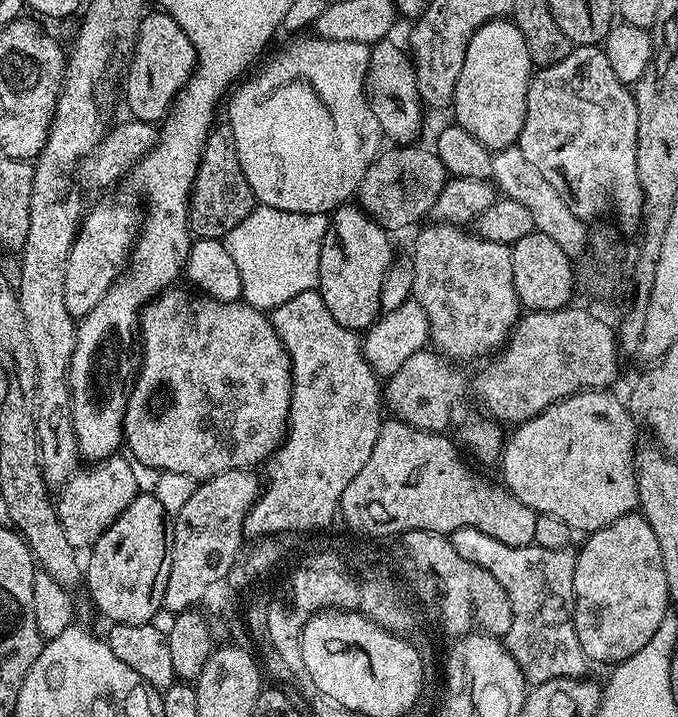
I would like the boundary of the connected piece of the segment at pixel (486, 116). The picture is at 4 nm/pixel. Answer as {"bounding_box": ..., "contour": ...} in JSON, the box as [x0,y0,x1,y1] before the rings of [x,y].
{"bounding_box":[451,18,534,150],"contour":[[[501,18],[486,22],[470,38],[466,46],[466,62],[462,62],[462,74],[458,74],[458,86],[454,86],[451,115],[456,115],[455,123],[469,131],[489,150],[513,147],[522,134],[522,126],[526,122],[526,98],[528,83],[534,75],[534,65],[526,50],[526,42],[522,42],[522,34],[511,19]]]}

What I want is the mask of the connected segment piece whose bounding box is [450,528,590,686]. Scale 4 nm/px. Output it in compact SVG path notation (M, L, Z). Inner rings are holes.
M459 528L450 533L454 550L458 550L466 562L474 562L486 570L498 581L498 586L506 590L506 598L510 598L512 607L512 629L502 638L502 643L508 653L518 662L525 681L535 686L542 682L550 682L554 678L574 678L579 680L589 675L590 661L582 650L582 642L578 642L576 627L572 621L574 614L574 566L576 552L571 547L550 550L530 543L521 548L506 546L506 542L498 542L498 538L490 538L490 534L482 534L473 528Z

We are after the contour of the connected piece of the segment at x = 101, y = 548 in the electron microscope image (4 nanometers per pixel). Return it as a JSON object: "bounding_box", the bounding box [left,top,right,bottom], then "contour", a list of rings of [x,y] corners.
{"bounding_box":[86,494,172,624],"contour":[[[137,494],[134,502],[96,539],[86,560],[86,584],[96,608],[112,624],[146,624],[164,608],[166,578],[170,578],[172,533],[170,515],[152,494]]]}

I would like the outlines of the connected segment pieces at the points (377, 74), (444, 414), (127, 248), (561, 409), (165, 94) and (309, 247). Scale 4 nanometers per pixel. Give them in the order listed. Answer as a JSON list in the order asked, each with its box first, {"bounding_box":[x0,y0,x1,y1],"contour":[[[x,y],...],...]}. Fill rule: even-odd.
[{"bounding_box":[368,39,426,146],"contour":[[[391,39],[379,40],[370,48],[368,63],[368,101],[374,110],[374,118],[378,122],[381,133],[392,139],[396,146],[408,146],[420,136],[420,127],[424,124],[426,109],[420,102],[416,71],[409,53]]]},{"bounding_box":[382,350,468,433],"contour":[[[425,350],[406,360],[393,376],[387,377],[382,388],[382,400],[393,417],[427,432],[447,433],[456,411],[468,396],[468,376],[463,367],[443,357],[435,350]]]},{"bounding_box":[62,204,142,318],"contour":[[[96,204],[92,209],[83,213],[78,225],[76,241],[72,244],[70,254],[66,258],[66,279],[62,282],[62,294],[66,298],[66,310],[74,318],[83,318],[102,302],[106,290],[121,276],[128,266],[133,247],[142,223],[141,209],[131,208],[128,204]]]},{"bounding_box":[498,390,640,534],"contour":[[[585,390],[576,392],[572,396],[567,396],[564,400],[556,400],[550,405],[545,412],[540,412],[534,418],[525,420],[524,423],[515,425],[511,429],[510,435],[505,439],[502,445],[500,459],[498,461],[498,469],[504,475],[502,479],[503,487],[514,494],[514,498],[518,498],[518,502],[526,502],[526,506],[530,506],[537,514],[545,516],[553,516],[554,518],[562,518],[562,522],[566,522],[566,526],[571,528],[573,533],[591,534],[599,530],[602,526],[610,526],[610,522],[614,522],[618,518],[635,513],[637,511],[640,499],[638,498],[638,486],[636,485],[636,461],[638,459],[638,443],[636,444],[636,431],[638,425],[632,418],[631,412],[628,411],[628,405],[623,399],[620,400],[615,396],[612,390]]]},{"bounding_box":[124,10,196,124],"contour":[[[159,10],[149,11],[140,20],[130,59],[128,77],[124,80],[124,100],[132,111],[129,112],[131,119],[147,124],[163,121],[196,69],[196,51],[190,38],[186,38],[174,18]]]},{"bounding_box":[222,206,328,310],"contour":[[[263,206],[242,218],[222,242],[234,258],[234,266],[238,266],[243,303],[271,310],[298,298],[298,294],[313,291],[320,283],[320,255],[328,221],[323,212],[287,212]]]}]

